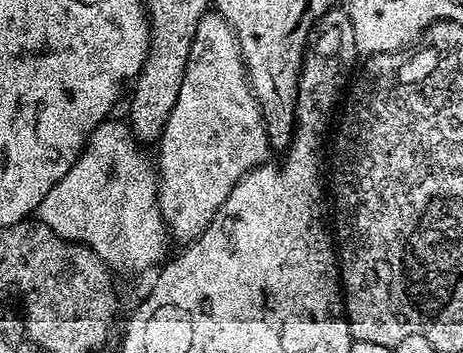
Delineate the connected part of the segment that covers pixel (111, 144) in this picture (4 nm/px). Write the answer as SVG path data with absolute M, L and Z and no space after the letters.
M110 117L89 135L81 156L67 169L65 176L53 186L37 206L36 218L59 237L80 241L92 249L114 272L145 271L164 249L167 232L157 204L157 172L154 164L140 151L138 140L133 138L128 122L121 123Z

